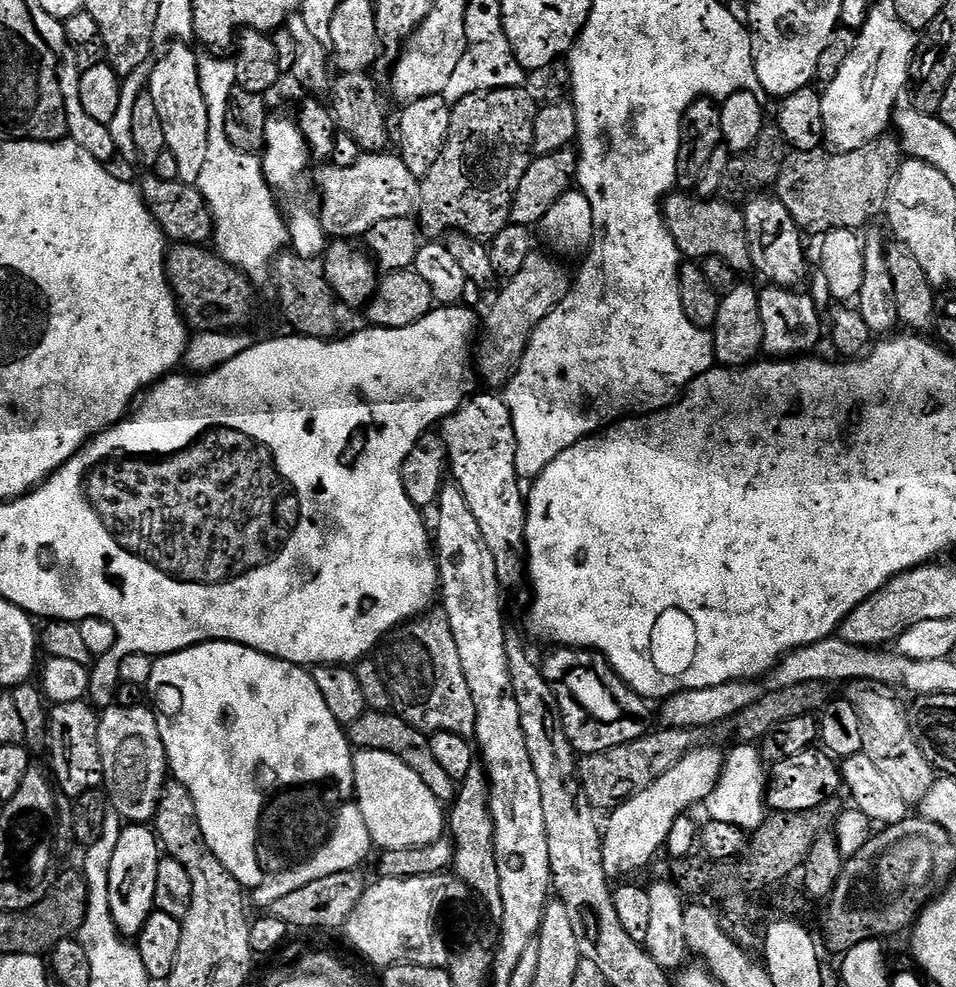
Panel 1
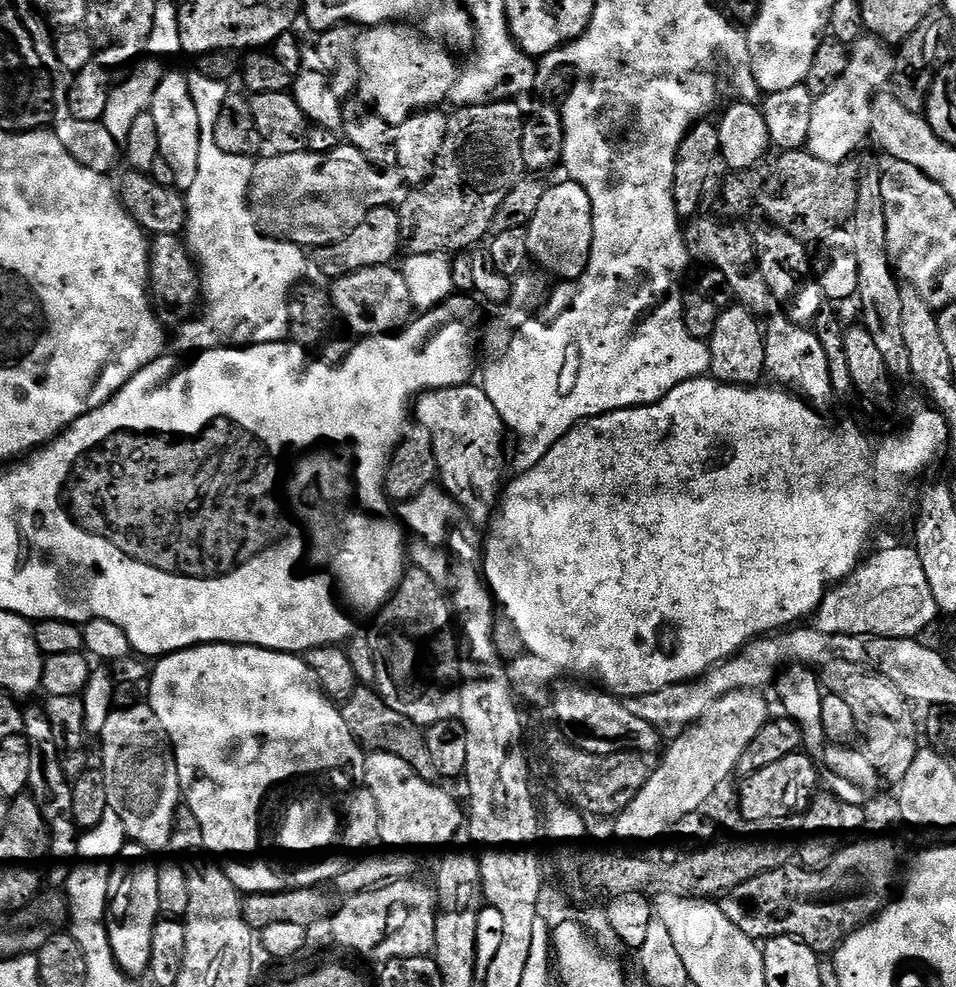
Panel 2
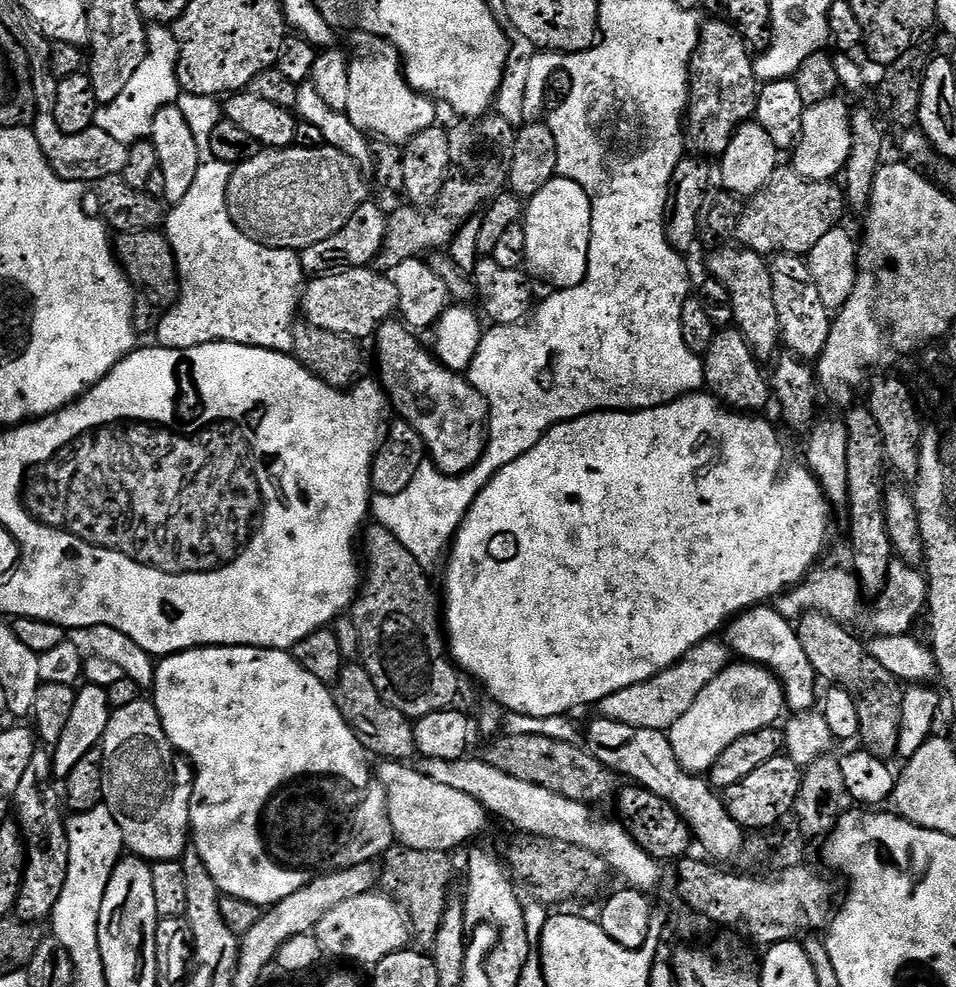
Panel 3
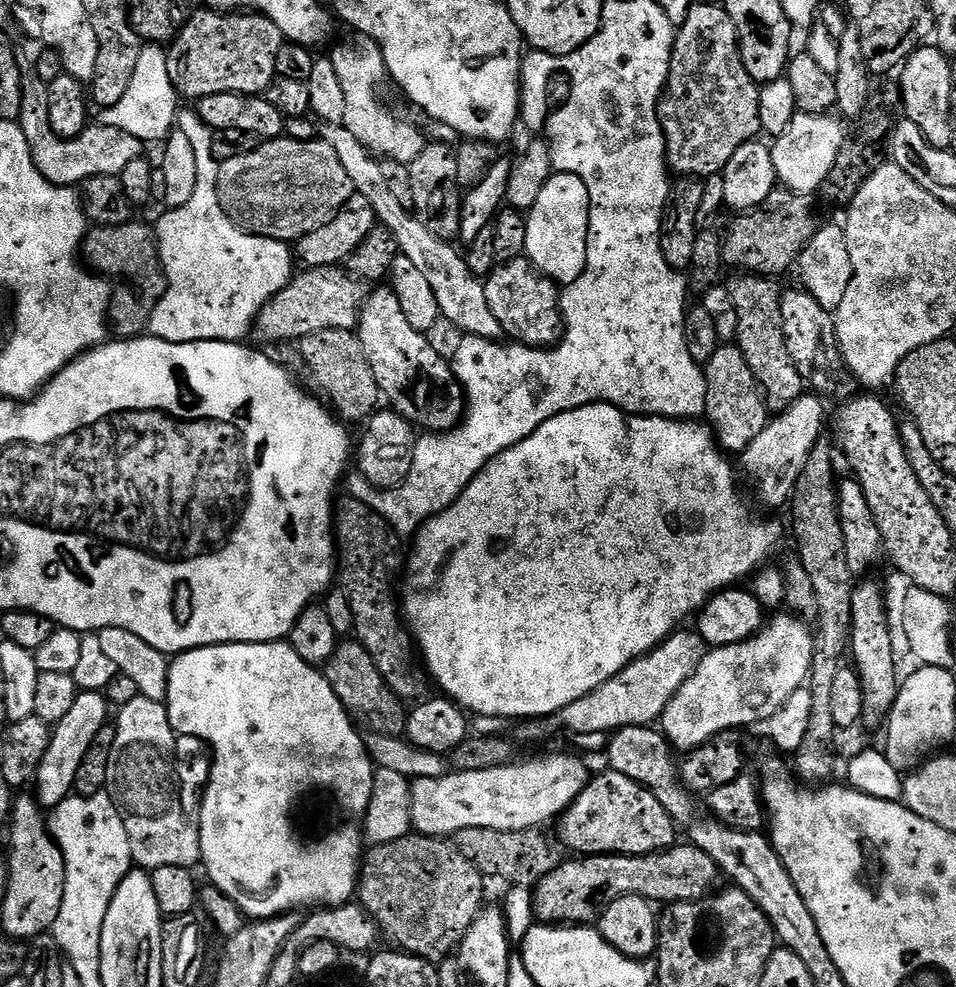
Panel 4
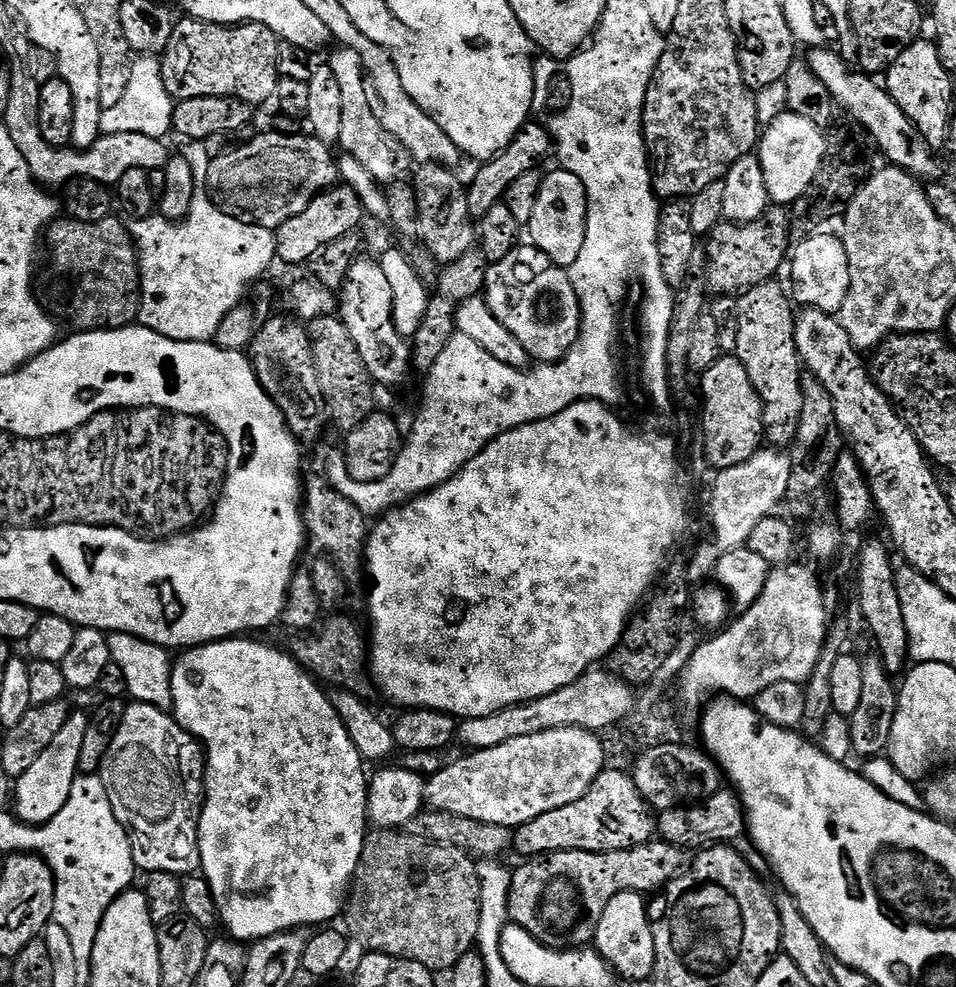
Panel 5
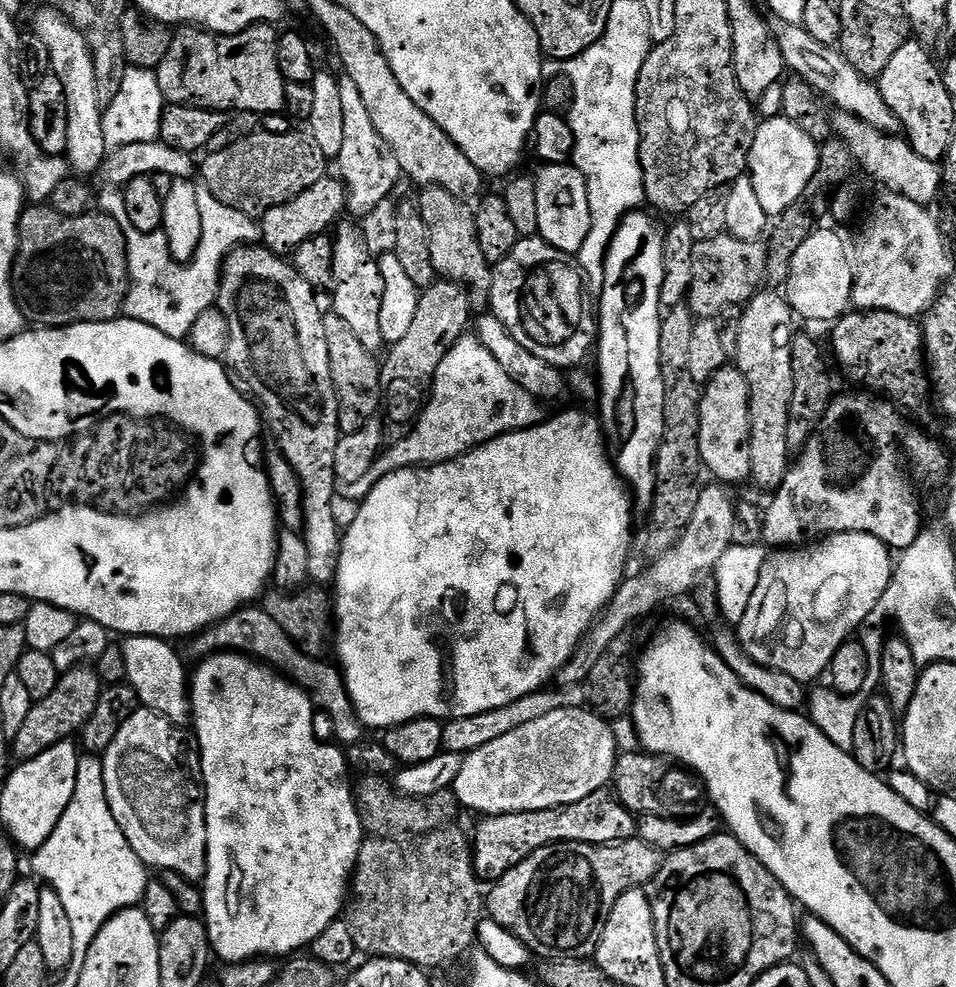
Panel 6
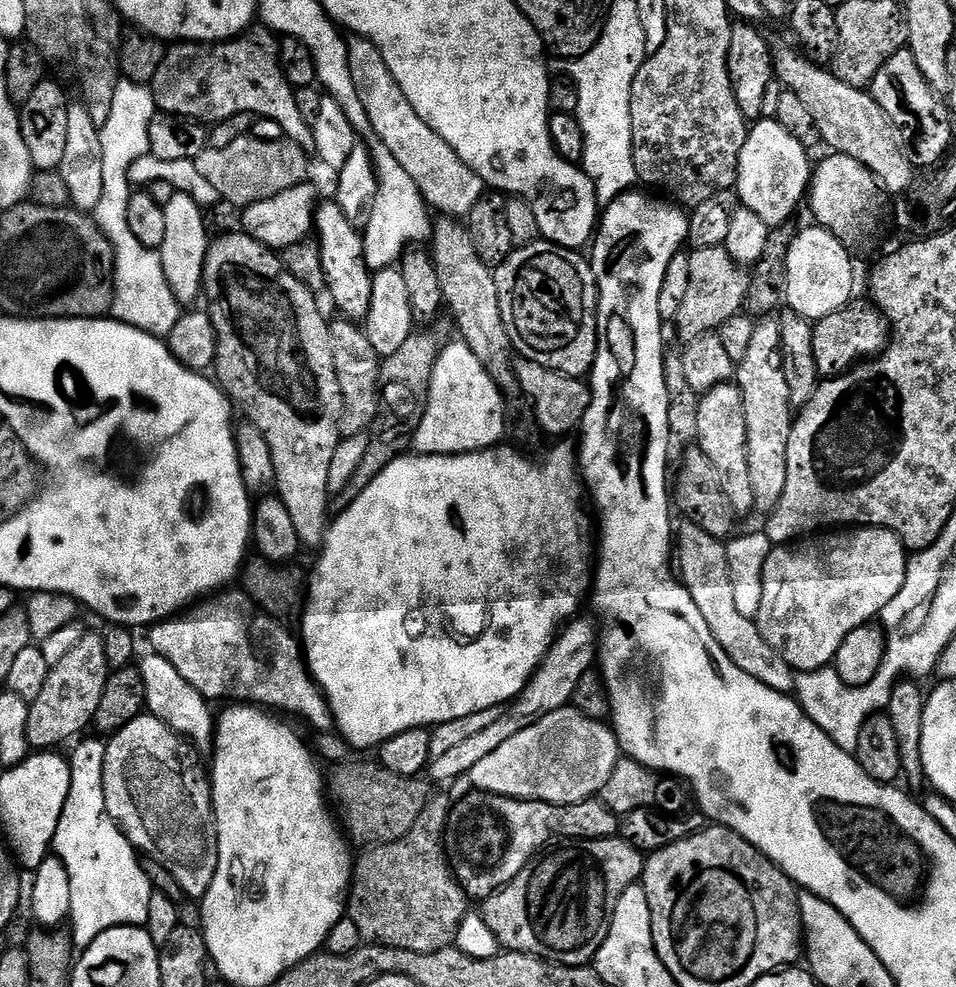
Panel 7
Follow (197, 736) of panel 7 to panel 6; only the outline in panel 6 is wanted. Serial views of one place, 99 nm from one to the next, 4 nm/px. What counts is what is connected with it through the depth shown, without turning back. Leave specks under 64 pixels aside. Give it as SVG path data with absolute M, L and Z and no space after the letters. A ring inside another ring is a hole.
M130 636L123 641L126 658L127 683L136 691L136 699L143 707L165 716L171 724L184 726L190 720L190 676L184 673L180 656L167 639L158 636Z

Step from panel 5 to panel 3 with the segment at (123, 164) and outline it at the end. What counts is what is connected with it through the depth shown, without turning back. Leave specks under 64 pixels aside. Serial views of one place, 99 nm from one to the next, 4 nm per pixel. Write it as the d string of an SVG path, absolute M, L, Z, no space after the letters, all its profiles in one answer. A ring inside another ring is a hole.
M48 106L37 111L31 130L38 138L38 146L42 146L52 169L64 180L95 182L107 176L119 176L124 171L129 145L118 142L118 138L110 138L106 130L93 126L82 130L82 134L66 134L58 126Z

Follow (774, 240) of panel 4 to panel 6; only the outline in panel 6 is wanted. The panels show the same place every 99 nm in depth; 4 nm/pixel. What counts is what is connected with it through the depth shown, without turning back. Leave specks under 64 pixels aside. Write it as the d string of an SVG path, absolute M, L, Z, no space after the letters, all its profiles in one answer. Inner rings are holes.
M721 234L694 246L694 282L688 291L688 308L696 318L716 320L727 308L739 309L761 291L768 271L768 249L763 239L743 240Z

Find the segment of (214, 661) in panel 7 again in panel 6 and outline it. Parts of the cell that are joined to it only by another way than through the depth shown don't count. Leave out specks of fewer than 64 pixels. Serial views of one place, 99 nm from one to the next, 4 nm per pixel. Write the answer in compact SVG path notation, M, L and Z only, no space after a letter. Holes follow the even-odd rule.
M245 606L241 608L233 616L228 616L220 623L204 629L191 641L191 644L196 658L207 658L222 652L239 652L267 664L269 668L283 674L311 696L313 705L323 715L324 712L328 715L328 720L332 723L332 732L337 736L335 739L341 745L359 744L365 739L366 729L354 710L348 688L344 685L343 673L339 667L335 663L327 664L327 659L307 656L289 638L286 630L282 630L282 626L278 626L278 622L274 622L274 618L270 618L270 614L264 612L263 607Z

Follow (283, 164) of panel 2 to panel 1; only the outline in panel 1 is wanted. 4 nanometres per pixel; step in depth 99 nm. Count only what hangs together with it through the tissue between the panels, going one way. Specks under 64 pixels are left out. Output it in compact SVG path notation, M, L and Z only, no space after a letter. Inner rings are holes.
M384 152L360 154L353 164L348 164L345 168L324 166L316 180L314 176L315 187L316 184L320 187L320 224L329 237L364 238L371 228L378 226L378 222L386 222L386 218L412 216L417 211L420 180L410 174L410 170L406 170L406 162L402 162L399 154L388 155Z

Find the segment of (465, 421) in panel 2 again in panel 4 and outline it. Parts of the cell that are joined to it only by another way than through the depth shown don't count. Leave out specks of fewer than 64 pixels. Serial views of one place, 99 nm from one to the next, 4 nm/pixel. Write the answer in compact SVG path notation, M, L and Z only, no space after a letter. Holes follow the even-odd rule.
M380 287L384 288L367 293L358 325L362 354L372 371L374 382L386 404L388 400L387 407L391 411L397 412L425 433L447 434L464 419L464 387L456 380L451 363L443 360L428 345L429 337L406 322L402 304L391 287Z

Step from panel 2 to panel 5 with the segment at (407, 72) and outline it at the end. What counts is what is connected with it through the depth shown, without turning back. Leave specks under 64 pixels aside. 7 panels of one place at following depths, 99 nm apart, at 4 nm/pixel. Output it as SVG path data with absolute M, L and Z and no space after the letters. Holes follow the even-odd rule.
M337 47L335 51L326 60L326 66L334 70L338 86L342 89L342 134L339 147L344 148L347 155L356 158L381 186L405 179L413 171L414 161L406 146L402 146L402 142L398 142L398 138L394 138L394 134L387 132L382 122L378 122L368 101L370 89L364 75L362 58L358 58L358 54L354 54L354 50L349 48Z

